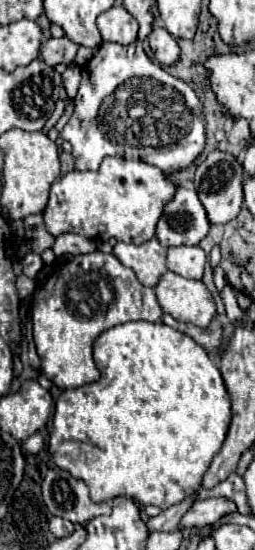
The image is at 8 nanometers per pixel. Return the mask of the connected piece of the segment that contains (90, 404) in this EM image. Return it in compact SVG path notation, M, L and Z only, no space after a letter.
M126 322L120 326L114 326L106 332L102 332L96 342L94 342L94 362L98 364L100 370L100 380L80 386L80 388L70 388L64 390L60 394L60 398L56 400L56 412L54 412L54 424L52 424L52 432L50 432L50 442L48 442L48 450L52 454L54 464L60 470L68 470L74 478L80 478L86 482L86 486L90 488L90 498L94 502L106 502L112 500L116 496L126 496L126 498L134 498L136 502L148 506L160 506L162 510L184 500L188 494L200 490L202 486L202 476L206 474L212 458L218 454L218 450L222 448L226 434L228 434L228 426L230 426L230 396L226 392L224 380L220 376L218 366L212 362L212 358L206 354L206 350L196 344L188 334L178 332L162 322Z

